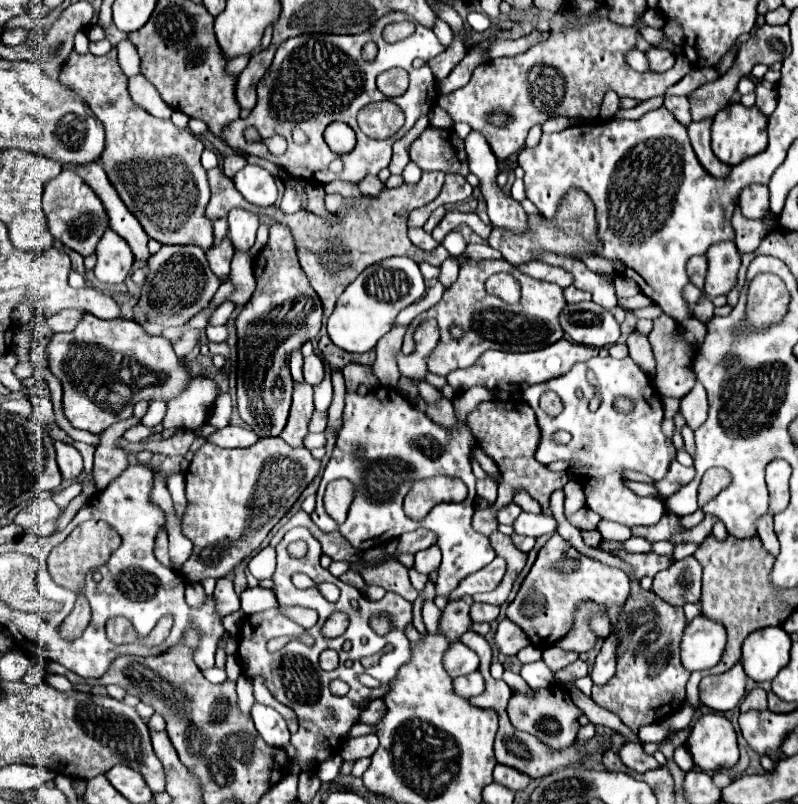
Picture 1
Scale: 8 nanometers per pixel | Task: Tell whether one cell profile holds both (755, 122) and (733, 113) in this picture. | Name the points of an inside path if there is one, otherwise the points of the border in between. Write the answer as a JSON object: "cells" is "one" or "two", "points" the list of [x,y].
{"cells":"one","points":[[745,133]]}

